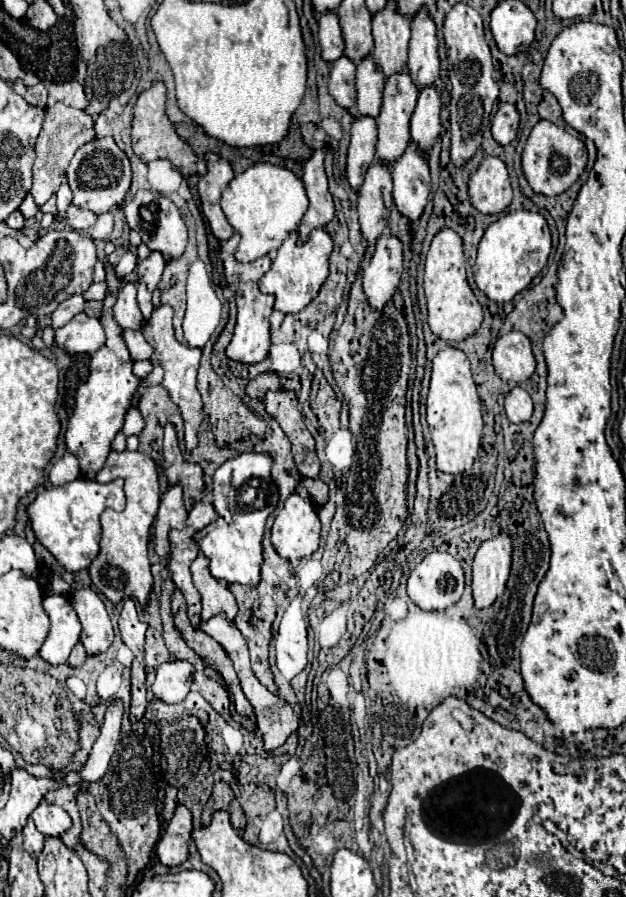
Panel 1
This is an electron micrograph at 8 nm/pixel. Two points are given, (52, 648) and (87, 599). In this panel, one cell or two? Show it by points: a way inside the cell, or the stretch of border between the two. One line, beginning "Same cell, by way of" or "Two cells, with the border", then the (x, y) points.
Two cells, with the border (69, 595), (72, 606), (74, 607), (76, 614), (78, 614), (78, 618), (80, 619), (81, 636), (79, 641)

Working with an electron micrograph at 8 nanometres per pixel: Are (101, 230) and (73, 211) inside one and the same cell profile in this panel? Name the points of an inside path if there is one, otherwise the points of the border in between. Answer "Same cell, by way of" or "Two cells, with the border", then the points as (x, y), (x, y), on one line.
Two cells, with the border (84, 232), (88, 228), (90, 228), (90, 226), (93, 226), (96, 223), (98, 215)

